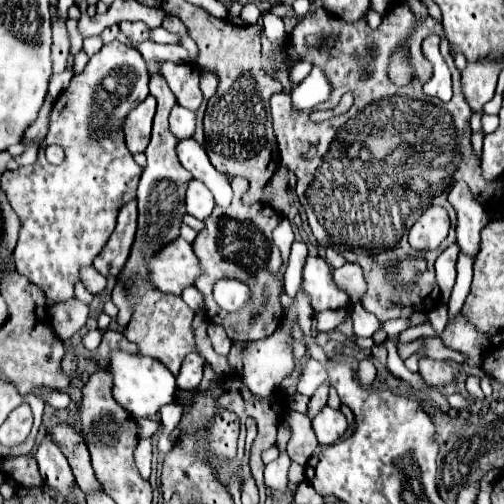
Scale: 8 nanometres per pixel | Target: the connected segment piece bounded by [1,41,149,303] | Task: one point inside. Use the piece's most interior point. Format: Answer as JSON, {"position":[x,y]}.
{"position":[67,211]}

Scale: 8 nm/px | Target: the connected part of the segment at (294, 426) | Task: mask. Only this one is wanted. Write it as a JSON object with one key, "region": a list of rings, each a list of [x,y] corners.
{"region":[[[287,409],[285,412],[285,421],[291,429],[291,439],[287,443],[287,453],[291,461],[295,463],[307,463],[309,457],[313,455],[315,447],[319,445],[313,429],[311,429],[311,420],[298,412]]]}

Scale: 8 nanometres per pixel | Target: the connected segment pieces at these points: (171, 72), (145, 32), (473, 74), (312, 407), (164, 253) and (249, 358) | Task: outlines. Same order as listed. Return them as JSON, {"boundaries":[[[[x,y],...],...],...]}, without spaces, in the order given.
{"boundaries":[[[[161,63],[159,67],[161,75],[165,77],[165,81],[169,83],[171,91],[177,97],[179,105],[185,105],[191,111],[197,111],[197,107],[203,101],[203,93],[199,89],[199,75],[201,69],[195,63]]],[[[121,21],[119,23],[119,29],[133,41],[133,43],[141,43],[141,41],[147,41],[149,39],[149,27],[141,21]]],[[[491,61],[469,63],[467,69],[463,71],[461,75],[463,93],[467,99],[467,105],[475,113],[483,115],[483,105],[493,99],[499,73],[501,73],[499,63],[491,63]]],[[[321,389],[319,393],[315,393],[313,397],[311,397],[311,401],[309,401],[309,411],[307,411],[307,415],[309,417],[313,417],[319,409],[323,409],[327,405],[327,389]]],[[[183,237],[167,243],[149,263],[149,283],[171,295],[181,295],[181,289],[193,285],[199,273],[199,259]]],[[[283,321],[271,337],[247,343],[243,351],[243,383],[257,397],[269,397],[295,367],[289,339],[291,325]]]]}

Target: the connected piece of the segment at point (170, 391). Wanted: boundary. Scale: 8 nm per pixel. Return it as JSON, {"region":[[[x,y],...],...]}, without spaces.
{"region":[[[113,351],[109,359],[109,373],[113,375],[113,397],[115,401],[125,407],[133,417],[151,417],[163,405],[175,401],[175,377],[171,371],[159,363],[157,359],[131,355],[127,351]]]}

